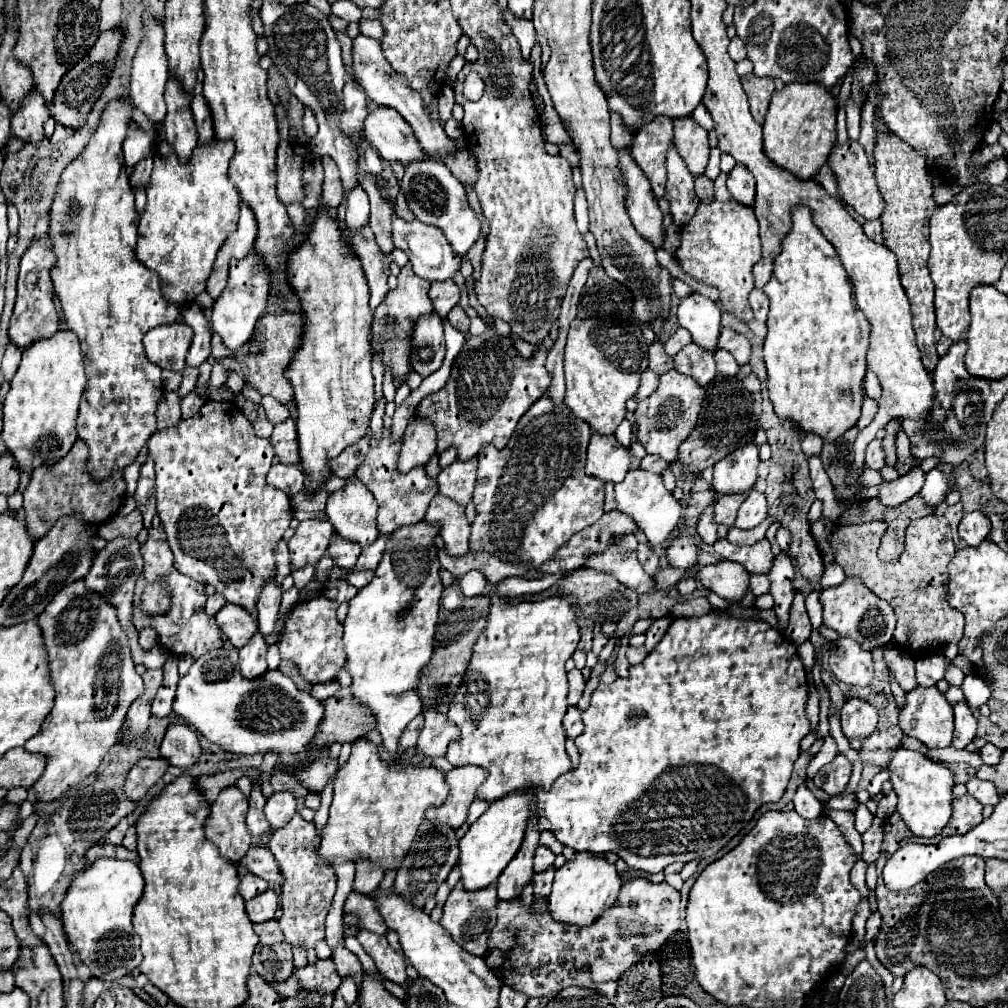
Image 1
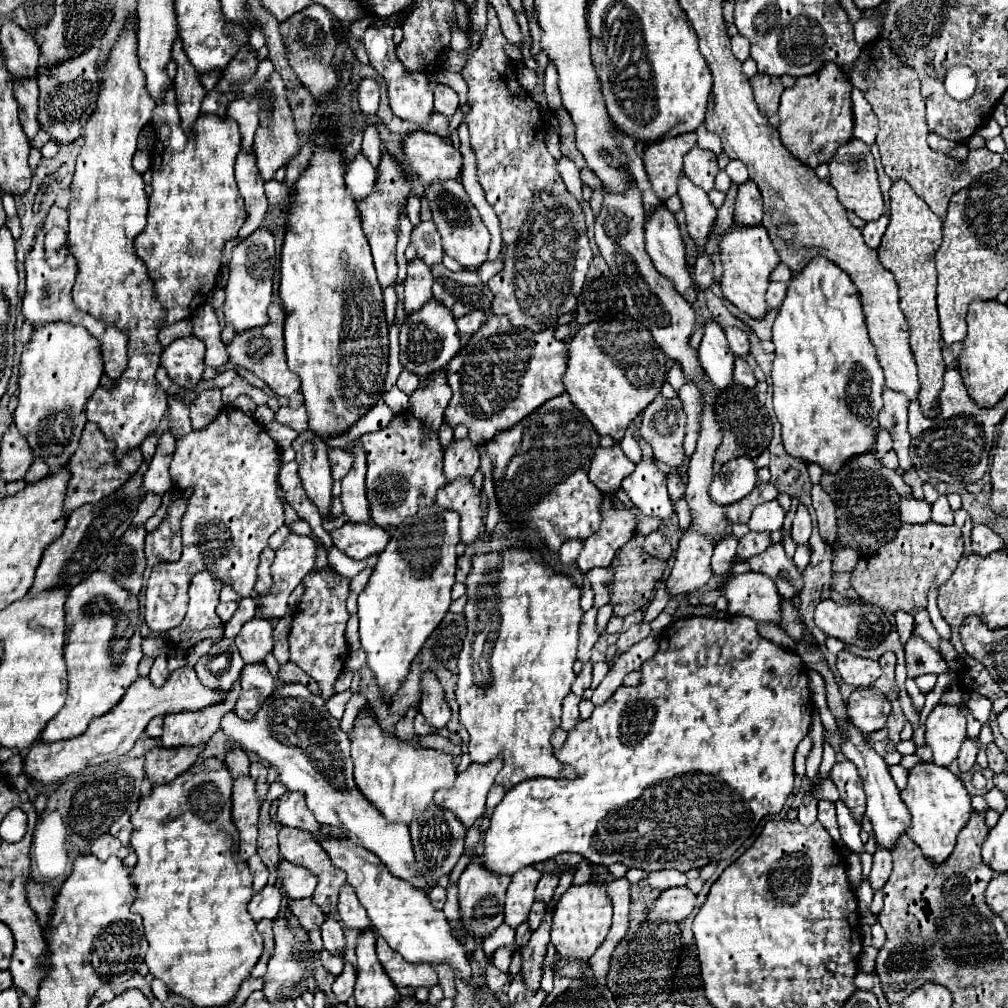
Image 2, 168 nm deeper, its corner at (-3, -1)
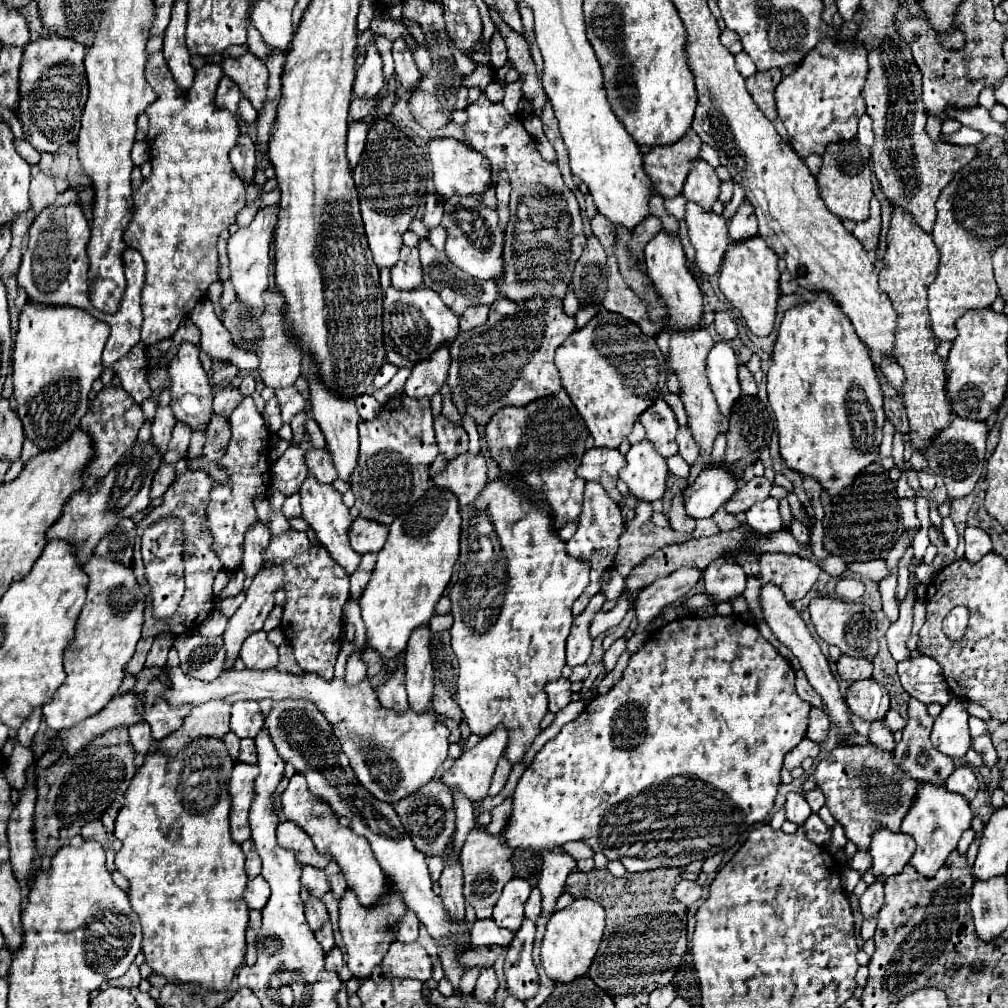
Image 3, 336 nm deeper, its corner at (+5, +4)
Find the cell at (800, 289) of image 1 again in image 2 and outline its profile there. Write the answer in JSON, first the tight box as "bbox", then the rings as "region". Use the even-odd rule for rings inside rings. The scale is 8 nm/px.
{"bbox":[771,255,883,471],"region":[[[815,255],[803,271],[793,273],[787,283],[787,295],[773,323],[775,359],[771,369],[773,379],[773,409],[781,423],[785,449],[807,463],[819,463],[827,471],[839,469],[845,459],[871,451],[877,413],[883,405],[883,369],[877,351],[867,333],[865,311],[857,287],[849,275],[823,255]]]}

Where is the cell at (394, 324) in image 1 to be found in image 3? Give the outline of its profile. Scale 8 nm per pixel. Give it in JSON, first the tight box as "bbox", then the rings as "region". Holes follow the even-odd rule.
{"bbox":[391,248,423,288],"region":[[[401,248],[401,258],[399,262],[391,268],[391,284],[395,288],[415,288],[421,286],[423,282],[423,272],[421,272],[421,264],[419,264],[419,252],[417,248]]]}

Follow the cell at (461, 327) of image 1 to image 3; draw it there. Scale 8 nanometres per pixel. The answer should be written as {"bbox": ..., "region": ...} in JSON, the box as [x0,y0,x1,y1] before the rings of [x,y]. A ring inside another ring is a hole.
{"bbox":[461,306,489,330],"region":[[[473,306],[473,308],[467,308],[461,316],[461,330],[473,330],[481,324],[487,322],[487,316],[489,316],[489,306]]]}

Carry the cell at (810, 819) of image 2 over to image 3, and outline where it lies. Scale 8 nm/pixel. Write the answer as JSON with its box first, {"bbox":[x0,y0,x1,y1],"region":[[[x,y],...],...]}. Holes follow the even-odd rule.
{"bbox":[785,792,811,824],"region":[[[789,792],[787,802],[785,802],[785,818],[793,824],[805,824],[805,820],[809,816],[811,816],[811,808],[809,808],[805,796],[801,796],[797,792]]]}

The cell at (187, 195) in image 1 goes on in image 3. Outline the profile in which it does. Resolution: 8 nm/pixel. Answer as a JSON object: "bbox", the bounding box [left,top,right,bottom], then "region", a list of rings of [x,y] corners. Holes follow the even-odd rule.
{"bbox":[123,52,245,346],"region":[[[163,52],[149,56],[147,82],[157,92],[157,100],[145,110],[149,116],[149,148],[153,172],[143,180],[141,188],[133,192],[133,216],[123,232],[127,246],[141,252],[145,260],[145,284],[141,292],[143,306],[143,330],[141,340],[147,346],[173,338],[179,324],[189,316],[195,304],[207,294],[207,288],[219,280],[217,238],[235,222],[235,214],[245,206],[245,186],[235,174],[229,150],[237,144],[239,124],[233,112],[215,106],[215,90],[223,78],[219,64],[205,64],[195,72],[195,80],[187,92],[183,92],[163,58]]]}

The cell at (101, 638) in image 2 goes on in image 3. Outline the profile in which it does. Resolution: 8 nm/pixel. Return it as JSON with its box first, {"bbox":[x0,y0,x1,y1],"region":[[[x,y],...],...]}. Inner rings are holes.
{"bbox":[43,554,145,732],"region":[[[93,554],[85,564],[85,572],[89,576],[87,602],[77,620],[75,640],[65,652],[67,678],[57,688],[51,702],[43,706],[43,718],[55,732],[73,728],[87,716],[97,714],[113,696],[117,696],[123,680],[123,668],[135,654],[143,628],[145,594],[137,586],[133,568],[113,558]]]}

